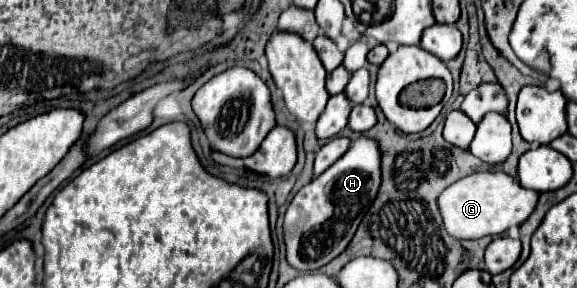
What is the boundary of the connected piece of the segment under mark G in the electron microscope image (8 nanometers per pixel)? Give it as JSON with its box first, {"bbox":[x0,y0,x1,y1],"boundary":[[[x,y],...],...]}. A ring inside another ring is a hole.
{"bbox":[439,172,539,240],"boundary":[[[477,172],[469,174],[455,184],[447,186],[439,194],[439,214],[443,226],[449,236],[457,240],[477,240],[483,236],[497,236],[509,230],[511,226],[519,226],[529,218],[537,204],[539,192],[525,190],[505,172]]]}

